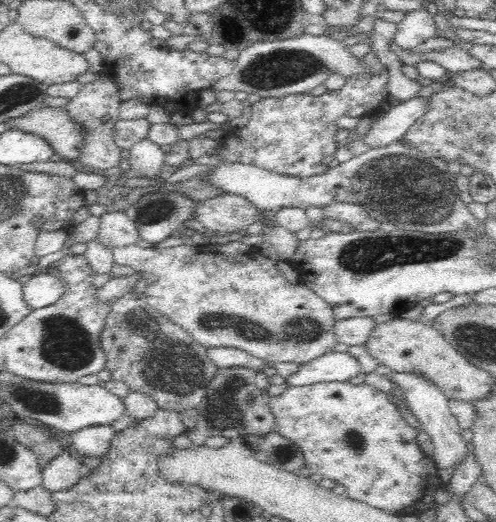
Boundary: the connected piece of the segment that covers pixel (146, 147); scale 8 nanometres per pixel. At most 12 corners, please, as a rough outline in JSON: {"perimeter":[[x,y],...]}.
{"perimeter":[[148,138],[132,146],[130,175],[153,180],[164,153]]}

